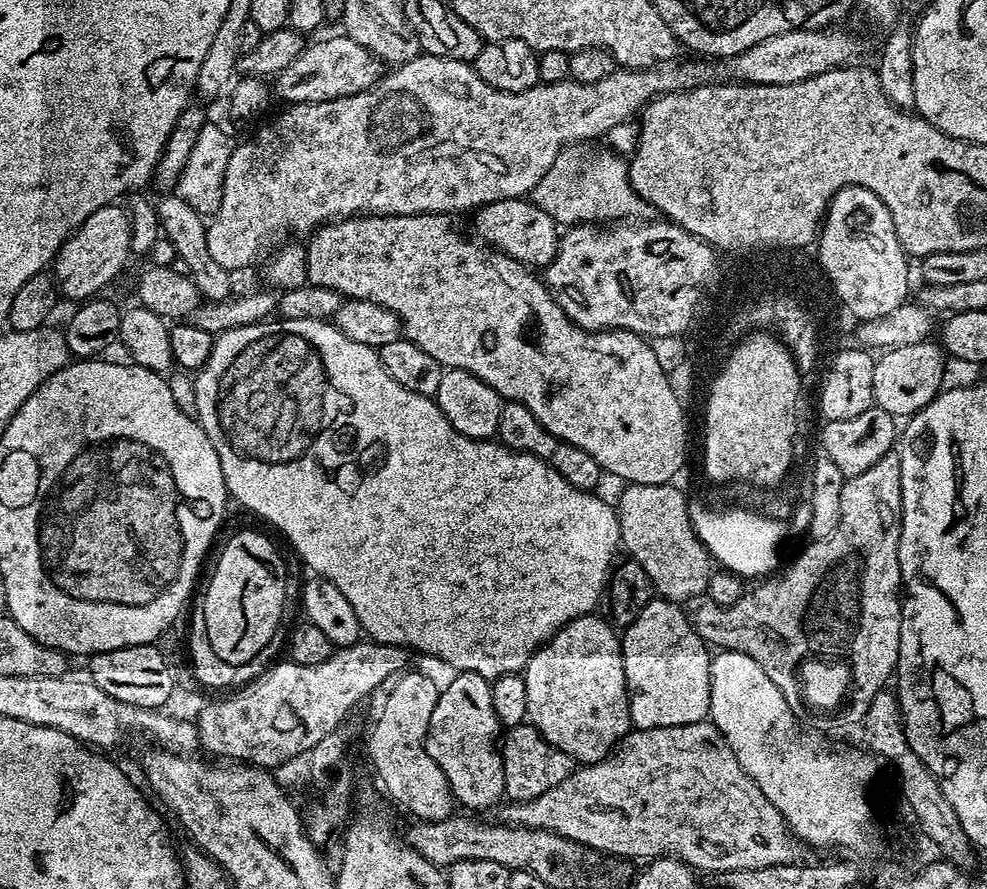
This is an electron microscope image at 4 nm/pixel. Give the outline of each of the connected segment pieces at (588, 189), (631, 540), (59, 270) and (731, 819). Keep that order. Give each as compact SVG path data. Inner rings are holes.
M569 146L560 151L558 158L554 158L548 173L532 189L530 193L532 203L546 210L546 214L550 214L550 218L554 218L560 226L581 224L608 226L613 222L628 222L639 217L636 215L642 210L645 211L646 205L632 188L628 177L629 161L625 157L623 160L616 152L592 152L587 156L582 149L583 147L580 146Z
M669 482L667 484L628 484L625 487L625 492L620 496L620 504L618 503L620 543L623 551L628 551L627 555L640 563L653 589L663 599L673 602L692 599L695 601L707 593L708 579L712 577L714 571L714 561L691 524L691 516L688 513L689 497L684 497L675 488L676 486L675 483Z
M113 202L94 210L86 222L68 237L56 254L54 261L54 279L61 297L75 302L83 302L95 297L120 271L130 259L131 219L120 209L119 203Z
M699 720L697 724L686 726L670 726L669 728L636 728L629 731L628 735L620 741L613 755L606 760L600 760L596 764L586 764L577 767L571 774L560 783L557 788L546 790L546 794L538 794L533 800L521 800L519 802L508 802L499 809L499 819L505 824L513 824L516 828L541 828L547 832L557 832L567 840L573 840L592 848L595 852L607 854L612 858L632 858L628 856L648 856L644 858L659 858L670 856L681 860L693 870L701 868L704 872L733 872L734 870L754 870L762 866L774 866L775 864L797 863L800 847L784 823L784 815L776 809L758 790L758 786L744 773L742 766L734 758L728 743L722 738L722 734L716 729L715 724L708 720Z

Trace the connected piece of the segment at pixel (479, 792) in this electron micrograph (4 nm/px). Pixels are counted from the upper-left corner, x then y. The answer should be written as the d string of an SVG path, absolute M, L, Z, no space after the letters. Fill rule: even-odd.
M461 672L453 677L448 685L443 685L437 698L425 735L425 750L445 774L452 799L457 805L495 809L505 799L505 794L504 767L498 747L501 726L494 714L492 686L473 672Z

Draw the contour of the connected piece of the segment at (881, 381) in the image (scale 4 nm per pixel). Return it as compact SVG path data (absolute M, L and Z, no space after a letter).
M939 343L889 348L872 365L872 403L893 418L911 418L921 412L942 391L946 353Z

